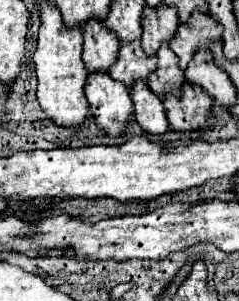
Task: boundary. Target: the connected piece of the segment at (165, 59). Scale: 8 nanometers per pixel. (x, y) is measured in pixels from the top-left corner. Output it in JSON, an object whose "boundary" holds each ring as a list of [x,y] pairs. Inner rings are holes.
{"boundary":[[[163,44],[157,52],[157,70],[153,72],[153,76],[149,76],[147,86],[151,88],[151,92],[159,98],[165,98],[167,94],[177,96],[181,94],[181,86],[185,84],[185,76],[177,66],[177,56],[175,52]]]}

